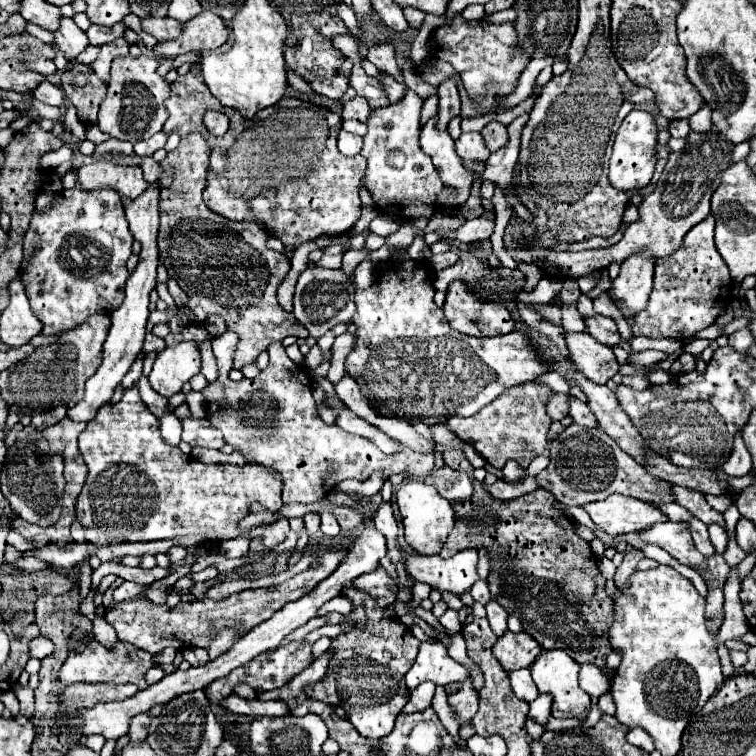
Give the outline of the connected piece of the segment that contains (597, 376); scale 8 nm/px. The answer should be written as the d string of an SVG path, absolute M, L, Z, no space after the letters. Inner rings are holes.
M566 333L566 345L574 367L592 383L604 385L620 371L612 349L592 339L588 333Z

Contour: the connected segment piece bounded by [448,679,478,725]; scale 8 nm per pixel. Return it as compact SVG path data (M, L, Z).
M470 679L462 683L462 689L458 693L448 695L448 701L456 709L456 713L460 717L460 725L468 723L474 717L474 713L478 711L478 693L472 689Z

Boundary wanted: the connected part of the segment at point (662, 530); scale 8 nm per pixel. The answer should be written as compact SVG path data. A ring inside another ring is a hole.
M672 521L658 523L646 531L640 531L638 537L642 537L642 541L646 543L660 545L682 565L702 563L704 559L704 555L694 547L694 541L688 531L688 523L672 523Z

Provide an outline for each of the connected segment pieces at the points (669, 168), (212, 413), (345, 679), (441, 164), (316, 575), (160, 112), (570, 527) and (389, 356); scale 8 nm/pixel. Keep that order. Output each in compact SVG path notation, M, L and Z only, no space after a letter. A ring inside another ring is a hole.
M690 133L688 143L678 155L672 153L656 189L644 199L640 209L640 221L628 225L624 231L622 241L618 241L612 247L604 249L592 249L592 251L580 251L580 253L550 253L548 261L552 265L558 265L558 271L562 275L570 277L584 277L592 271L600 271L612 263L624 263L624 259L632 255L652 255L654 259L666 259L670 257L680 245L684 235L700 221L704 221L710 215L710 197L714 189L720 185L722 171L730 165L730 153L732 143L726 141L720 133Z
M226 331L224 335L218 335L212 339L212 351L218 361L220 377L216 383L210 383L208 389L204 391L206 397L206 419L222 429L224 441L238 447L240 453L244 453L248 459L262 463L266 467L274 467L284 475L286 481L286 503L314 503L324 499L336 483L344 479L356 479L356 481L366 481L374 471L382 469L386 477L394 473L408 473L408 477L426 477L432 467L434 467L434 455L422 455L412 451L410 447L402 447L398 455L384 455L378 447L374 447L372 441L346 433L342 431L336 423L326 425L318 413L316 413L316 403L312 397L312 385L306 375L306 369L296 365L284 351L280 343L274 343L268 353L270 353L270 363L268 367L256 377L256 379L242 379L242 381L232 381L228 377L228 371L232 369L232 353L236 349L238 337L232 331Z
M346 583L346 587L342 587L342 595L352 601L352 607L364 609L367 622L355 622L350 633L340 633L332 639L330 651L334 655L330 657L328 671L322 677L326 687L312 685L312 689L324 689L322 697L326 695L326 701L332 701L330 697L334 697L336 701L332 705L342 705L346 719L362 737L380 739L392 731L398 713L408 703L410 689L402 683L402 679L410 669L410 663L416 659L420 641L396 617L386 617L376 599L366 591L356 589L354 583Z
M436 117L420 133L420 147L426 155L430 155L442 183L442 195L438 195L438 205L446 205L450 191L456 193L454 207L462 207L470 197L472 187L472 171L464 167L462 159L454 151L454 141L448 131L436 129Z
M346 549L342 551L326 551L318 557L314 565L310 565L306 571L294 575L292 579L266 587L266 589L246 589L240 593L234 593L222 601L186 601L182 599L176 607L166 607L166 605L156 605L150 599L138 599L138 601L124 601L116 603L112 609L106 613L106 621L116 629L116 635L120 641L132 643L138 649L144 649L148 653L158 653L162 647L174 647L174 649L186 649L186 647L204 647L210 643L206 635L214 627L242 627L242 631L250 631L258 623L270 619L276 611L280 611L286 603L300 599L302 595L308 595L322 579L324 579L324 569L334 569L342 559L346 557Z
M148 55L140 57L124 57L114 59L112 63L112 79L108 85L108 95L100 105L98 113L98 127L102 133L108 133L110 137L116 137L120 141L142 141L150 139L154 133L162 131L168 115L166 115L166 95L170 95L170 87L166 85L164 77L156 73L158 59L152 59Z
M474 481L472 497L460 503L452 503L454 513L456 513L456 525L452 533L448 535L448 541L442 547L440 557L448 559L450 555L464 551L464 549L486 547L490 555L490 575L486 581L488 581L492 599L500 603L510 615L516 615L522 621L524 631L530 633L540 643L540 647L562 649L580 665L594 663L608 675L608 679L612 679L614 671L608 669L606 665L606 657L612 651L610 641L608 641L608 629L612 625L610 621L612 619L612 599L606 593L606 579L598 571L598 559L592 553L590 545L576 533L574 521L568 519L558 509L558 505L560 503L546 489L538 489L534 493L528 493L512 501L500 501L500 499L494 499L490 493L486 493L480 481ZM574 565L586 571L586 575L590 575L596 583L594 599L590 599L590 603L578 603L578 599L574 599L574 595L570 595L570 591L564 589L566 575L574 569Z
M408 255L398 265L384 269L368 289L356 289L356 313L352 323L358 329L354 335L354 349L346 357L346 373L358 379L362 393L370 399L378 413L406 419L408 423L422 421L432 427L434 423L446 421L450 415L474 415L502 391L534 381L550 371L550 367L538 359L536 347L522 331L478 339L448 327L442 309L434 303L430 269L412 261Z

